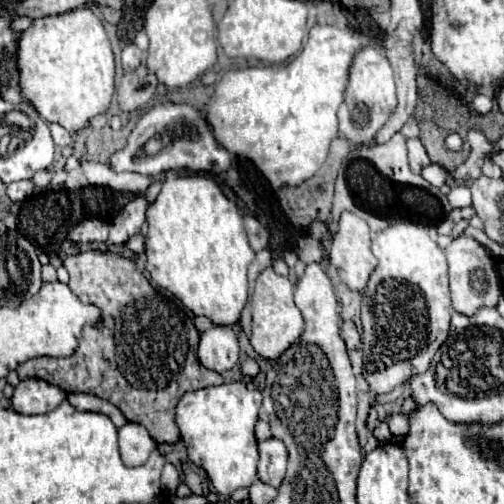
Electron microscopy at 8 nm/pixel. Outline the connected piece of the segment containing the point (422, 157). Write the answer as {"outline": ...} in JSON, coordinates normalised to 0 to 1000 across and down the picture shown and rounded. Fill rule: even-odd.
{"outline":[[[810,276],[810,319],[813,319],[813,335],[821,335],[821,343],[829,343],[829,335],[837,335],[837,327],[845,327],[849,308],[845,308],[845,296],[833,284],[833,276]]]}

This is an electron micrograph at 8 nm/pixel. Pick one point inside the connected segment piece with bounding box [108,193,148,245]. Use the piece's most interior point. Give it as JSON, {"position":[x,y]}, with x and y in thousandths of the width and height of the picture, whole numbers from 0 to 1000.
{"position":[258,435]}

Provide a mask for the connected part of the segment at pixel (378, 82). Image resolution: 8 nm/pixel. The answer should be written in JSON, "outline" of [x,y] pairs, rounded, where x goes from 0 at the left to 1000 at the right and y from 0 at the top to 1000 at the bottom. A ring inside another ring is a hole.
{"outline":[[[726,93],[710,105],[710,113],[702,117],[702,129],[694,137],[687,200],[671,220],[675,272],[698,280],[710,292],[738,284],[746,264],[754,260],[754,252],[782,224],[782,216],[786,216],[786,165],[782,165],[778,133],[762,109],[754,109],[738,93]]]}

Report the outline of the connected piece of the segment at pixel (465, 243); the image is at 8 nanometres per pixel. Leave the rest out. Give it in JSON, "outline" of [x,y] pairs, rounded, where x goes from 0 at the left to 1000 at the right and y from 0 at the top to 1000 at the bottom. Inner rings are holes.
{"outline":[[[913,466],[885,490],[885,514],[893,526],[893,577],[897,577],[897,609],[937,629],[952,609],[984,609],[996,577],[988,565],[988,546],[980,534],[980,518],[972,518],[972,502],[937,470]]]}

